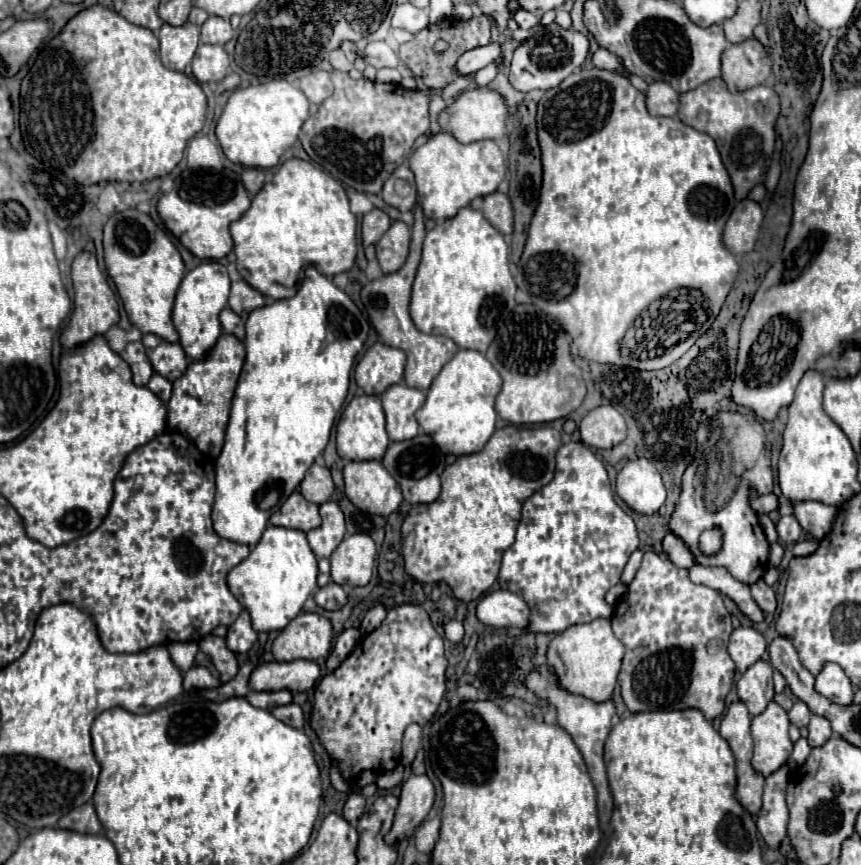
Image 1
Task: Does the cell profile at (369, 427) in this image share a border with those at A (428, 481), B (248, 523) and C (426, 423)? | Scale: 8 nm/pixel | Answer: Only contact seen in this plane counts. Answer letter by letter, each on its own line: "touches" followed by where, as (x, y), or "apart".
A: touches (384, 452)
B: touches (338, 415)
C: apart

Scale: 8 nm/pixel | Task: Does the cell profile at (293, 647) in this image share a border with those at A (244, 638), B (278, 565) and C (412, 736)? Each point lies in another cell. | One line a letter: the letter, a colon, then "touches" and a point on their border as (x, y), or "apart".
A: apart
B: touches (288, 624)
C: apart

